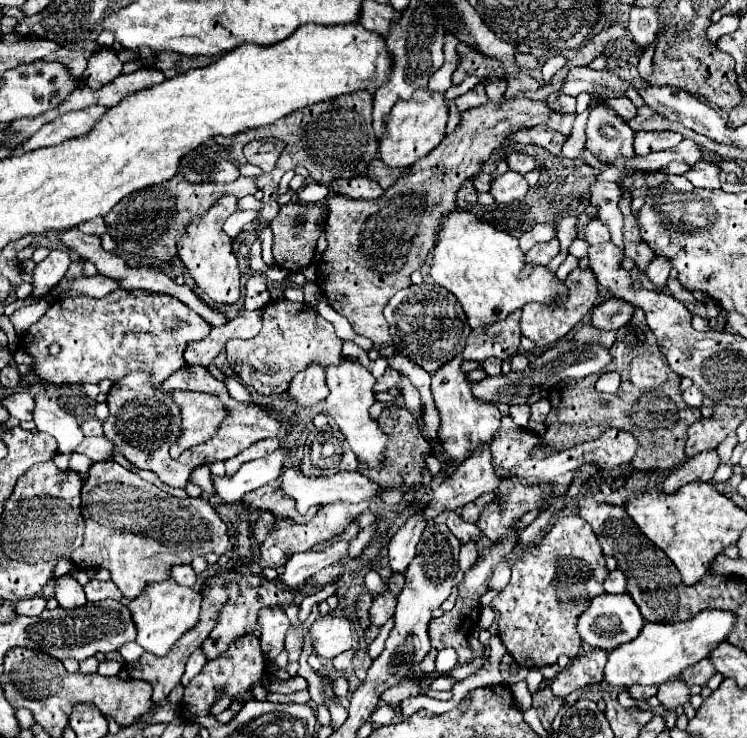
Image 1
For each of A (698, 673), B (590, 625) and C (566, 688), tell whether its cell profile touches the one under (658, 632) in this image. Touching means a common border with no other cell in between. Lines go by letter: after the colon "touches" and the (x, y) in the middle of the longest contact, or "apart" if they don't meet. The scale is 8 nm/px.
A: touches (692, 665)
B: touches (629, 640)
C: touches (604, 666)

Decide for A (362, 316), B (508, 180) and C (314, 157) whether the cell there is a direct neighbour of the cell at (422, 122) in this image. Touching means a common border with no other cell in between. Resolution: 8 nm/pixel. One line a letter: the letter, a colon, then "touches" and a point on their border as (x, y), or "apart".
A: touches (428, 151)
B: apart
C: touches (378, 147)

